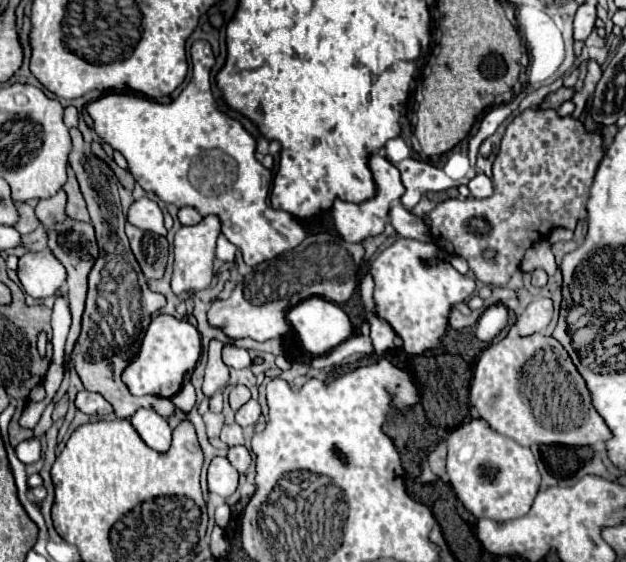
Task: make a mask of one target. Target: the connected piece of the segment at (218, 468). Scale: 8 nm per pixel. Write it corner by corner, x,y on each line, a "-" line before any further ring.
214,458
208,468
208,490
228,498
234,494
238,486
238,472
226,458

